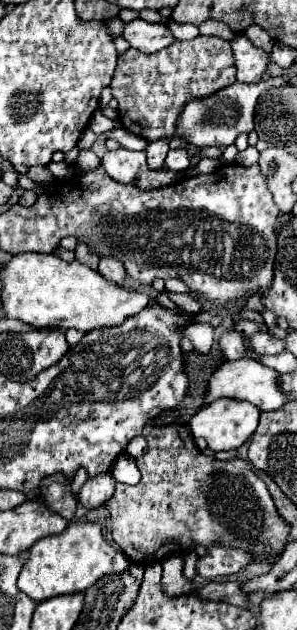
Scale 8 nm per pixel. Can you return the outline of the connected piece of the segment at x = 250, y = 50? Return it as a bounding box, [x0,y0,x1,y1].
[233,33,269,83]

